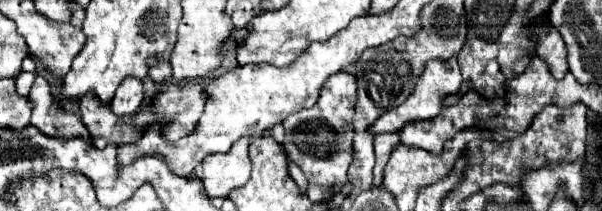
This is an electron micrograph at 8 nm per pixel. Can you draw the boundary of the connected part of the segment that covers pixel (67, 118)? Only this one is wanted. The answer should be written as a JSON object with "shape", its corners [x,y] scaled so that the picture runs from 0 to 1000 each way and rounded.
{"shape":[[[71,360],[58,370],[58,398],[48,436],[48,474],[55,493],[51,588],[71,616],[81,645],[95,654],[118,654],[118,645],[148,645],[135,559],[105,502],[91,521],[91,455],[81,389]]]}

